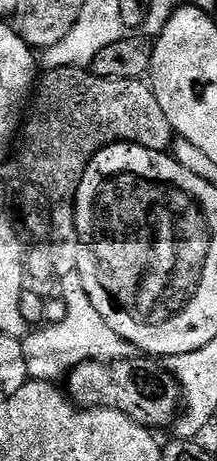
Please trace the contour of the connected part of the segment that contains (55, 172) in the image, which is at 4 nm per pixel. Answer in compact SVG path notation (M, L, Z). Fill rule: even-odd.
M57 66L48 69L46 73L44 78L42 75L38 79L29 106L29 117L17 142L17 154L19 150L19 162L27 173L26 181L38 186L43 191L44 198L48 194L55 194L55 202L59 202L59 218L50 219L49 228L55 232L55 242L59 242L59 266L71 266L71 262L79 262L79 237L75 227L77 210L67 210L67 194L71 194L71 190L79 190L93 155L116 142L133 142L150 150L166 151L172 145L173 131L165 112L161 112L161 104L157 104L155 91L146 81L97 76L82 66Z

